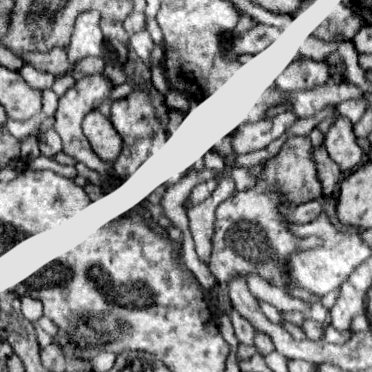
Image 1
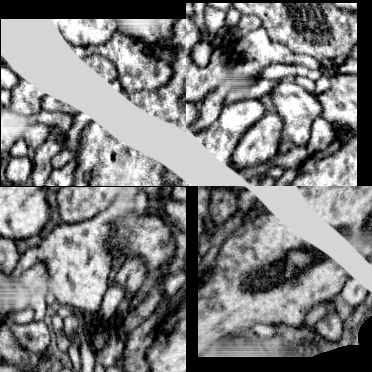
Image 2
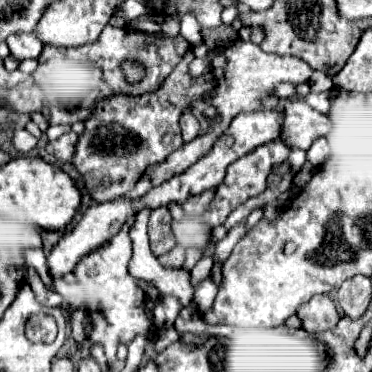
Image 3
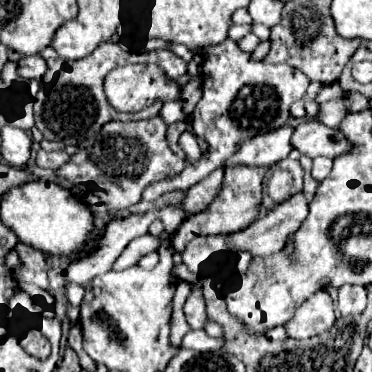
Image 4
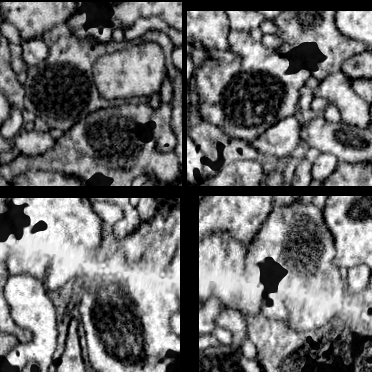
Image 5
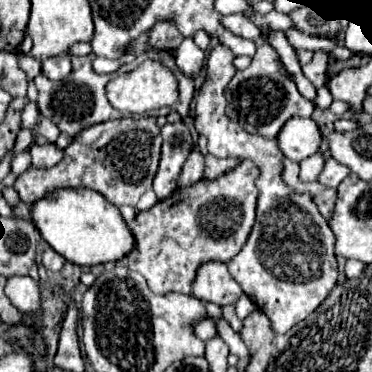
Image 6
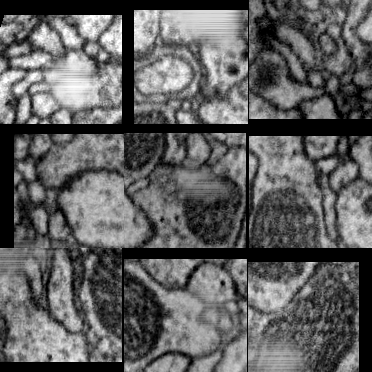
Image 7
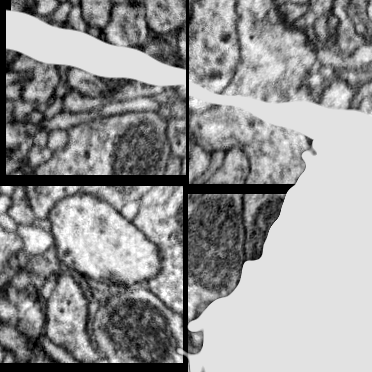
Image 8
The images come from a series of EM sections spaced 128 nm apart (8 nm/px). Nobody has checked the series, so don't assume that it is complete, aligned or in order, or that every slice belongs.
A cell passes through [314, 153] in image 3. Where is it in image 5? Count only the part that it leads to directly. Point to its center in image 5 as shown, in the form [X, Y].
[326, 164]

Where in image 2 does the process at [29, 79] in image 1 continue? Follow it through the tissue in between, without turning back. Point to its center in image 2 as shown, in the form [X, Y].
[283, 71]

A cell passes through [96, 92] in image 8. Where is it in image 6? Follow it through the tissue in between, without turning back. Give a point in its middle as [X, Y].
[58, 68]

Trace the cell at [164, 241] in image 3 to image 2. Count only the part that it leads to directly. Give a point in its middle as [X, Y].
[132, 275]

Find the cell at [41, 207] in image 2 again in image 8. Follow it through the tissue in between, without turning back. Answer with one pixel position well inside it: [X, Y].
[91, 238]

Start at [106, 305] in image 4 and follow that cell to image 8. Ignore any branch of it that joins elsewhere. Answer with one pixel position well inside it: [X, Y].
[139, 334]

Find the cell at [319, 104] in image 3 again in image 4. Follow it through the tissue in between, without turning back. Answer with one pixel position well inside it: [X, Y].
[332, 113]

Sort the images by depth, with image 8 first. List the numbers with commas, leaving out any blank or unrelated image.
8, 7, 6, 5, 4, 3, 2, 1

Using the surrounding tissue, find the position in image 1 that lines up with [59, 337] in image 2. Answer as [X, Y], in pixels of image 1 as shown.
[312, 338]

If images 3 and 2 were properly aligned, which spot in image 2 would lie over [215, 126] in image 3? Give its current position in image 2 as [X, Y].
[214, 114]

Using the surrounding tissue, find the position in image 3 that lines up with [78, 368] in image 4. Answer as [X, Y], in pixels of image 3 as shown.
[79, 351]

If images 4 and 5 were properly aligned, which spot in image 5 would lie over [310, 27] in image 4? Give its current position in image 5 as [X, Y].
[307, 21]

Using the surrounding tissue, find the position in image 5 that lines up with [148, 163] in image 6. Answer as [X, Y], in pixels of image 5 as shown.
[138, 152]

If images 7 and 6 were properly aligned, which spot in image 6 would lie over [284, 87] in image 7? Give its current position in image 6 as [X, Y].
[276, 109]

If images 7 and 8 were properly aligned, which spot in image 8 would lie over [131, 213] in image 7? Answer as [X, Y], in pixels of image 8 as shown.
[126, 237]

